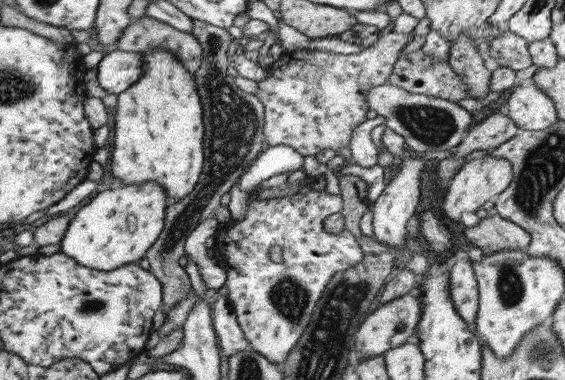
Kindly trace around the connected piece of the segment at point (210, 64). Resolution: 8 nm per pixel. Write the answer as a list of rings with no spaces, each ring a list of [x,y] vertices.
[[[190,19],[190,21],[192,24],[190,34],[201,46],[201,62],[199,68],[193,73],[193,82],[195,82],[195,90],[197,90],[203,113],[202,152],[205,158],[203,158],[199,180],[193,186],[193,190],[184,198],[179,198],[177,202],[169,202],[165,208],[163,227],[144,255],[149,263],[148,271],[161,284],[161,305],[163,305],[165,320],[167,320],[169,308],[173,308],[179,300],[183,300],[190,289],[189,278],[180,264],[184,255],[185,237],[204,219],[213,217],[219,226],[230,221],[229,210],[227,206],[219,204],[219,199],[223,193],[229,191],[233,183],[238,181],[245,168],[261,151],[261,143],[264,141],[263,104],[257,96],[236,87],[231,75],[227,74],[227,47],[232,41],[228,31],[197,19]]]

